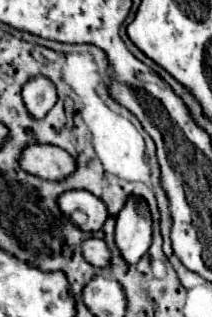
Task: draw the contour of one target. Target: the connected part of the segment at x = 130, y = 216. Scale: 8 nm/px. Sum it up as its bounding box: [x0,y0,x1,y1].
[116,195,152,263]

